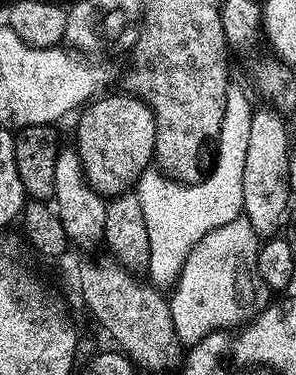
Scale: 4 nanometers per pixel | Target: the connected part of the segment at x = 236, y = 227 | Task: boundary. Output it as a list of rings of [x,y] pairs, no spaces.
[[[245,217],[220,225],[220,229],[212,229],[212,233],[196,241],[168,295],[179,344],[199,343],[213,331],[235,328],[258,314],[260,280],[255,272],[255,263],[259,246],[260,237]]]

